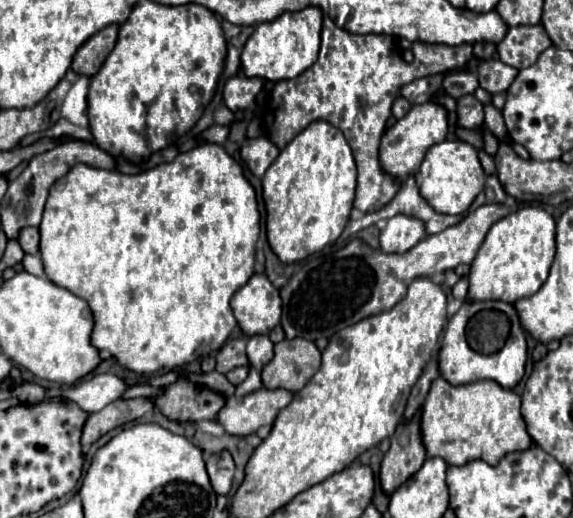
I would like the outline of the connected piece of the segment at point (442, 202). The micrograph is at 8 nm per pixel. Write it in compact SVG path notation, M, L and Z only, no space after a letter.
M443 141L433 145L417 173L417 183L423 199L443 215L461 215L469 209L473 199L483 191L485 173L479 163L477 151L465 141Z

